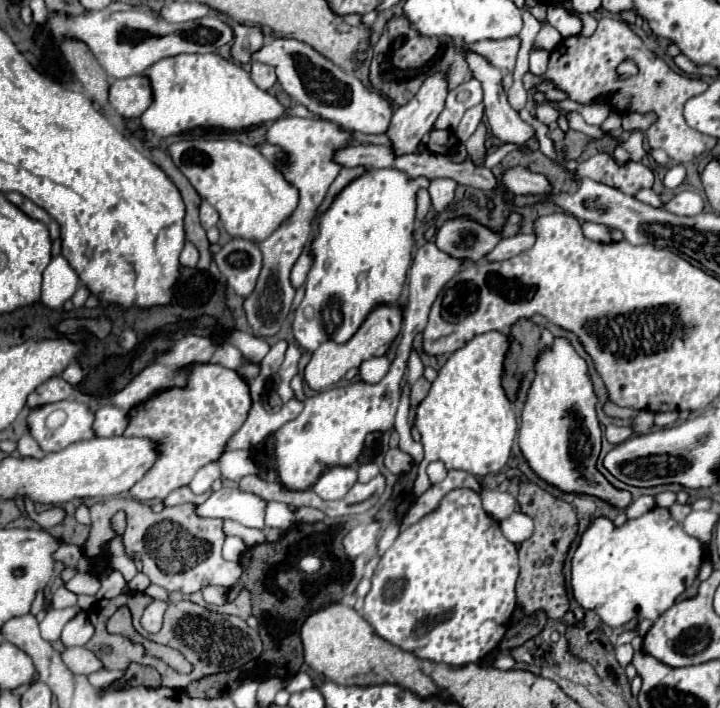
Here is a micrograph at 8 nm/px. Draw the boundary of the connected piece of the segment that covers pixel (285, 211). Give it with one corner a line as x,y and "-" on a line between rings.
181,140
169,148
169,154
197,194
219,212
227,234
235,238
263,242
299,204
299,190
253,146
237,140

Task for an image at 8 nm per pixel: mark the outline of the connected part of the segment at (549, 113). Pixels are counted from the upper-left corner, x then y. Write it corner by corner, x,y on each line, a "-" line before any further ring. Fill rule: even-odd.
543,104
543,106
537,106
537,120
541,120
543,124
551,124
551,122
555,122
557,120
557,116
559,116
559,112
555,110
555,106
551,106
551,104

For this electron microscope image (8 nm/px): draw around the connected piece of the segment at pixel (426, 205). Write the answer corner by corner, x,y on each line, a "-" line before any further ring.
419,188
419,192
417,192
417,220
423,220
425,214
429,212
429,208
431,208
429,192
425,188

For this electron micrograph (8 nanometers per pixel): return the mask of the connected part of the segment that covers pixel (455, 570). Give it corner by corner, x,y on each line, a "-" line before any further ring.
451,490
433,514
405,528
381,556
361,616
391,644
419,658
465,666
493,652
515,610
517,550
481,506
477,492

